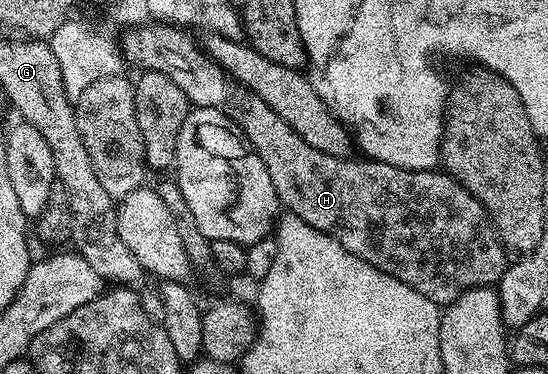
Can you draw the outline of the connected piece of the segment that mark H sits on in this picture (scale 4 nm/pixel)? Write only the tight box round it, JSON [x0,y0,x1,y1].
[123,22,510,306]

